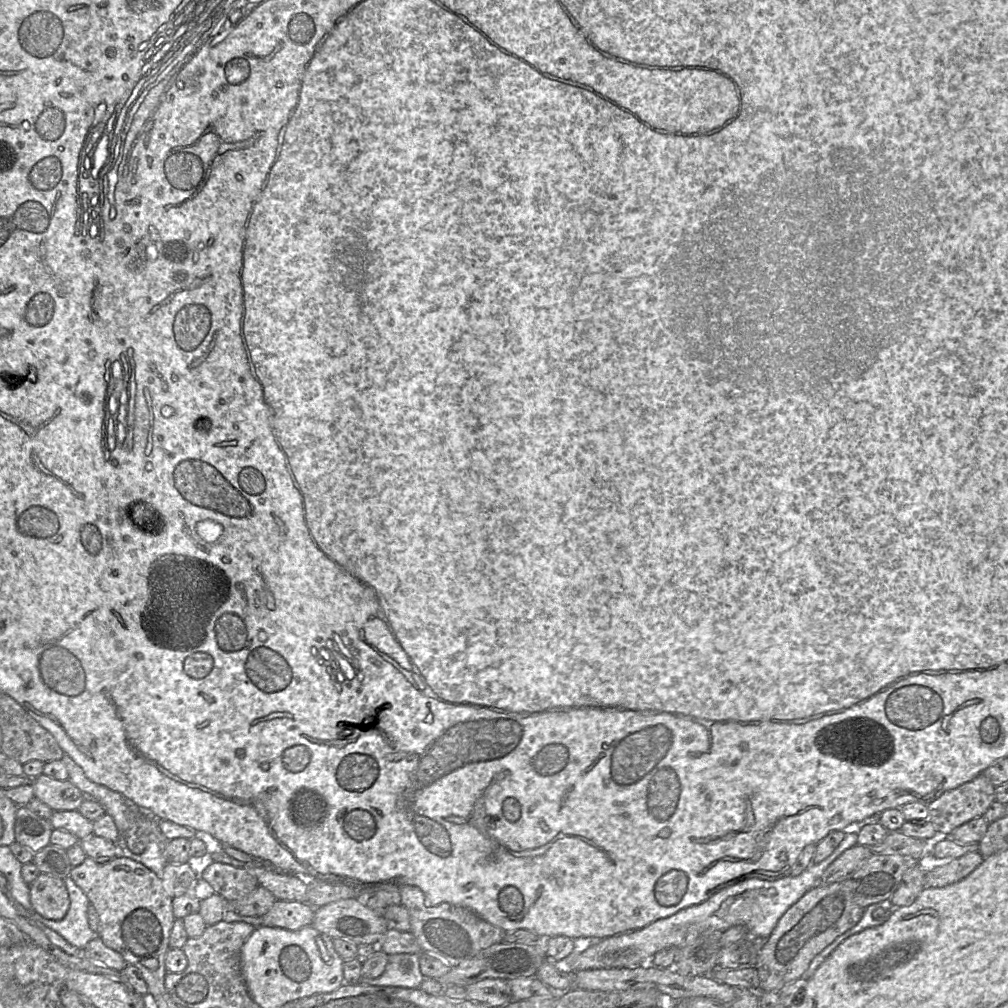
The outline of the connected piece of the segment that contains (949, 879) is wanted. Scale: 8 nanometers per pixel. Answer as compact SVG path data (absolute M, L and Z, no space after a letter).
M976 851L939 863L925 874L925 888L940 888L954 884L972 873L983 860L984 857Z

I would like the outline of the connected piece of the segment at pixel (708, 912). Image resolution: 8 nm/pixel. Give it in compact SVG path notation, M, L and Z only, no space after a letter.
M856 828L843 831L845 837L832 854L820 863L811 863L798 876L786 876L773 881L757 878L742 880L722 889L700 904L684 908L666 918L658 919L644 928L617 934L592 945L580 945L568 957L560 962L555 962L555 964L559 970L572 974L594 969L634 969L648 965L646 964L648 962L650 964L651 957L662 949L668 947L682 949L708 929L724 932L732 926L745 927L748 936L754 937L753 943L763 945L782 915L808 890L814 887L814 883L829 865L845 850L858 844Z

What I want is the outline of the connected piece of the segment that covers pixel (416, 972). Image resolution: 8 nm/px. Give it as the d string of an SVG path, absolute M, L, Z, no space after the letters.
M401 953L388 955L388 962L382 975L374 979L361 979L370 986L392 986L419 988L425 977L420 971L420 954Z

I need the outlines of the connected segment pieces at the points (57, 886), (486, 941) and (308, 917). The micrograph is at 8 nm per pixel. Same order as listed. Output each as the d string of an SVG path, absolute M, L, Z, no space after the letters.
M40 873L29 884L30 901L35 912L47 919L61 920L70 906L69 893L63 879Z
M402 885L398 888L401 905L407 908L410 916L410 932L415 936L422 952L443 960L449 967L458 966L474 957L482 949L500 943L505 931L480 918L467 908L441 903L428 907L424 893L415 886Z
M277 900L267 913L260 917L260 926L279 927L295 931L311 926L315 908L307 903Z

